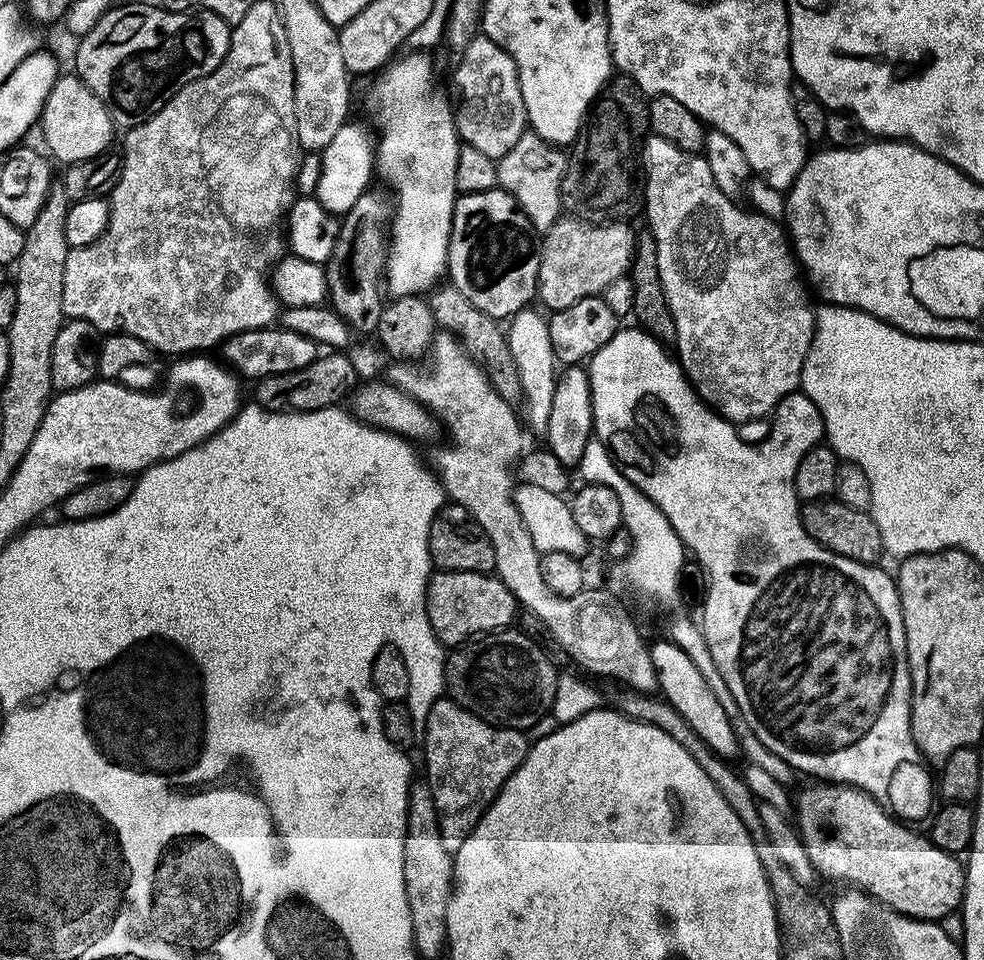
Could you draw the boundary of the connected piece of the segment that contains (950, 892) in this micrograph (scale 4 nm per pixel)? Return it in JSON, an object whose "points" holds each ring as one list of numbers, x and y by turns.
{"points":[[816,786,820,788,808,788,800,797,795,797,794,800,794,817,795,823,798,825,798,832,802,837,805,846,806,854,809,855,810,862,813,863,814,868,821,877,828,880,845,880,845,885,851,886,853,889,867,892,873,900,884,905,885,908,893,908,894,911,902,913,904,916,909,916,915,920,931,920,933,922,943,921,943,916,948,916,957,911,964,902,964,873,966,871,965,865,960,864,955,855,950,852,944,852,938,846,934,846,927,835,916,832,911,832,907,823,901,822,893,818,886,811,884,805,880,804,873,796,868,795,866,792,860,791,859,788,851,786]]}

